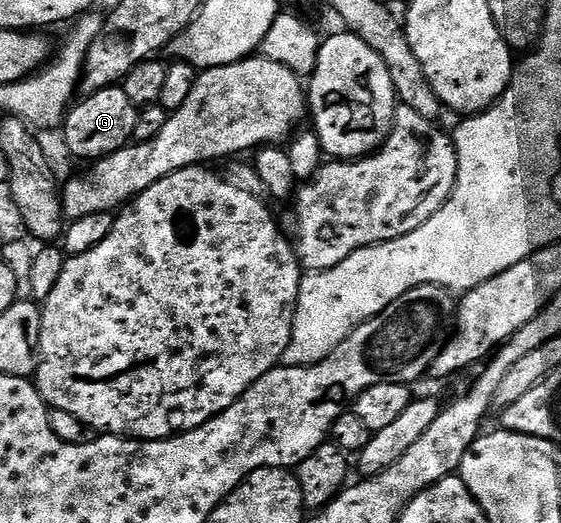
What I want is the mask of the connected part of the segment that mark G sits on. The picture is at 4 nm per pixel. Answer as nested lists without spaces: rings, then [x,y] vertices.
[[[122,85],[110,86],[96,94],[86,95],[82,100],[84,102],[76,101],[68,109],[61,127],[63,142],[73,157],[98,160],[117,152],[132,141],[140,111],[129,100],[129,96],[125,96]]]

